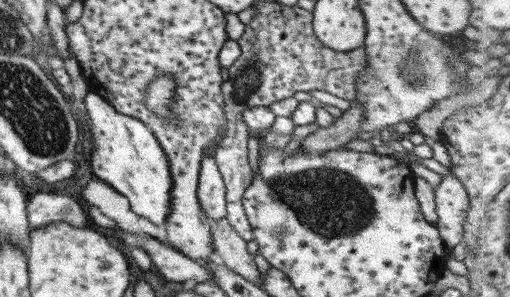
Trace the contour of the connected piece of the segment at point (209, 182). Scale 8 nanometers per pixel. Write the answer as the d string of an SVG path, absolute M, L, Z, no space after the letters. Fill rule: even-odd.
M204 156L199 167L196 198L198 198L198 204L204 212L204 216L210 220L210 223L216 222L226 216L225 184L213 158Z

